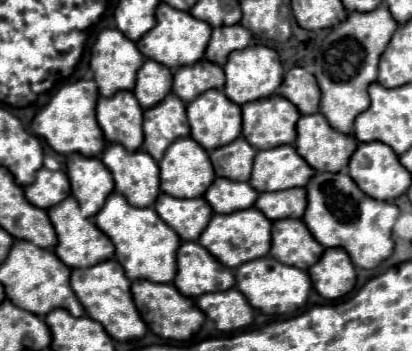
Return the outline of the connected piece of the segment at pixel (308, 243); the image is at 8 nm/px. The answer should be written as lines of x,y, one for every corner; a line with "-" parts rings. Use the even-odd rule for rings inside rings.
278,219
272,223
272,249
270,255
284,265
298,269
312,267
324,247
310,235
300,219

